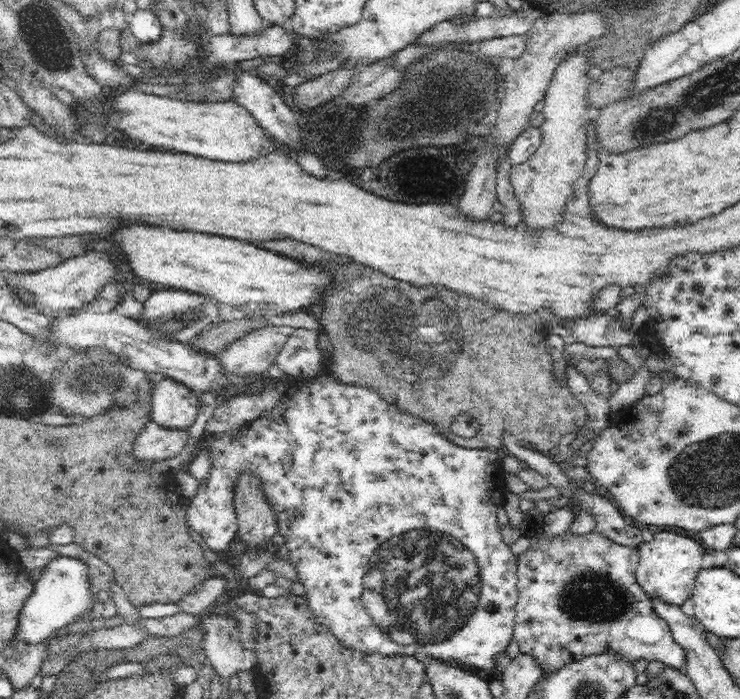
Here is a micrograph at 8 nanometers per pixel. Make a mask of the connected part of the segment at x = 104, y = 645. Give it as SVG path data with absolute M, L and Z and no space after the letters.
M144 619L136 623L124 622L111 629L91 631L91 642L96 649L122 649L127 651L140 644L151 632L147 629Z

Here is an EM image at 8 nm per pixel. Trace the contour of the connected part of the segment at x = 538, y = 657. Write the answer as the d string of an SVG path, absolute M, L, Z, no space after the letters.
M531 515L525 520L526 533L524 536L530 540L530 548L525 552L522 552L518 558L518 604L516 604L516 624L513 634L513 639L518 642L519 650L524 655L530 655L536 661L539 668L545 673L550 674L563 668L565 664L576 662L592 655L612 654L622 657L622 659L630 662L636 662L636 660L648 660L649 662L659 660L670 668L680 668L684 664L684 651L677 644L673 637L670 625L665 618L662 618L654 607L654 600L647 595L645 590L640 586L637 581L636 570L639 564L639 548L623 546L622 544L612 541L612 539L606 537L606 535L596 531L590 530L588 534L572 534L568 529L560 536L552 536L552 538L546 538L544 536L544 522L543 517L540 519L533 518Z

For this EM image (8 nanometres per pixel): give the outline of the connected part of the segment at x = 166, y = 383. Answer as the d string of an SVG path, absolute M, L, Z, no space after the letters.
M158 378L153 386L150 422L160 429L188 432L198 416L199 395L186 385L168 378Z

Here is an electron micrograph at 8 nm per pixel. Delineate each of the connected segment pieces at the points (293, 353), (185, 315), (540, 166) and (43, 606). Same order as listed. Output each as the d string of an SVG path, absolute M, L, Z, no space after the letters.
M295 328L277 356L277 365L287 375L300 380L319 374L322 355L318 350L320 329Z
M160 288L147 298L141 309L134 317L136 323L148 328L148 333L157 342L171 340L179 344L188 345L202 331L212 323L222 320L218 311L218 302L210 296L204 299L201 293L186 291L185 289Z
M575 52L560 64L545 95L542 112L545 122L543 143L539 149L521 166L513 165L510 180L515 195L521 203L524 221L534 228L552 226L560 220L560 210L571 198L574 181L584 170L586 160L586 135L589 125L589 104L586 94L589 84L585 71L588 61L580 52Z
M58 558L48 565L36 582L34 596L28 600L21 612L19 636L25 640L40 642L48 638L54 630L58 631L68 622L80 619L80 614L91 608L91 592L87 586L91 575L88 572L87 565L74 558Z

